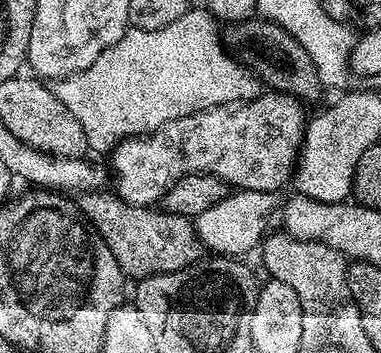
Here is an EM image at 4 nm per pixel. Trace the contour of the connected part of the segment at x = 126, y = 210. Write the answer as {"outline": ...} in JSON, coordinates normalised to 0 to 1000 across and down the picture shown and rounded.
{"outline":[[[291,541],[210,547],[202,578],[228,635],[260,663],[276,700],[297,711],[297,734],[307,734],[325,788],[373,790],[475,768],[535,725],[538,703],[499,615],[433,603],[417,586],[341,581]]]}

